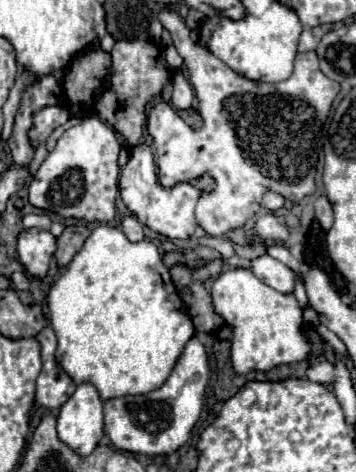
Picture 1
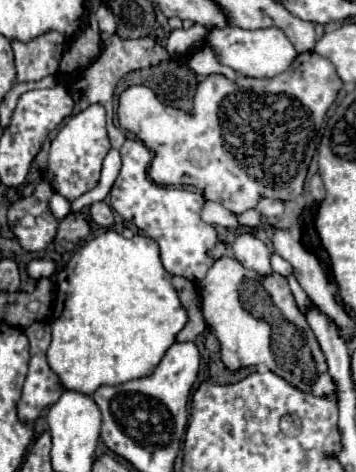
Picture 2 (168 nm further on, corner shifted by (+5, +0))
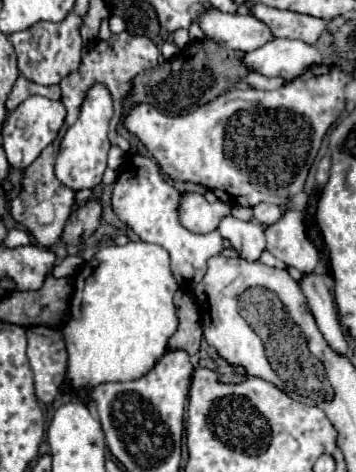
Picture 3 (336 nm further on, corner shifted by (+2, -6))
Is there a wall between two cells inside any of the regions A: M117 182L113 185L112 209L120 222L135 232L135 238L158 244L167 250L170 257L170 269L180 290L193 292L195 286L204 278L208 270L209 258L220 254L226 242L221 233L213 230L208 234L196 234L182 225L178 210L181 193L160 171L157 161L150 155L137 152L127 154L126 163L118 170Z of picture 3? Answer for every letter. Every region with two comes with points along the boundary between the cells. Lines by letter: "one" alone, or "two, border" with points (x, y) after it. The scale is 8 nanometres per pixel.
A: one

